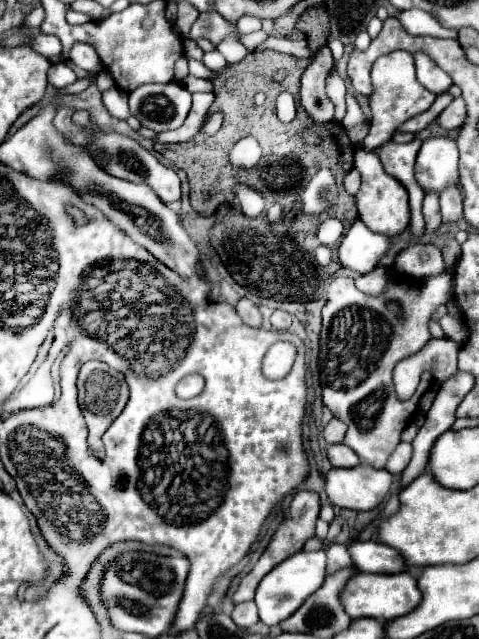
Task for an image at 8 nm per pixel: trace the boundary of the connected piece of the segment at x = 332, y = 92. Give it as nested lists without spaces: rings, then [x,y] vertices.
[[[332,70],[328,76],[325,90],[327,97],[335,104],[334,121],[341,122],[346,114],[345,95],[347,91],[345,83],[335,70]]]

